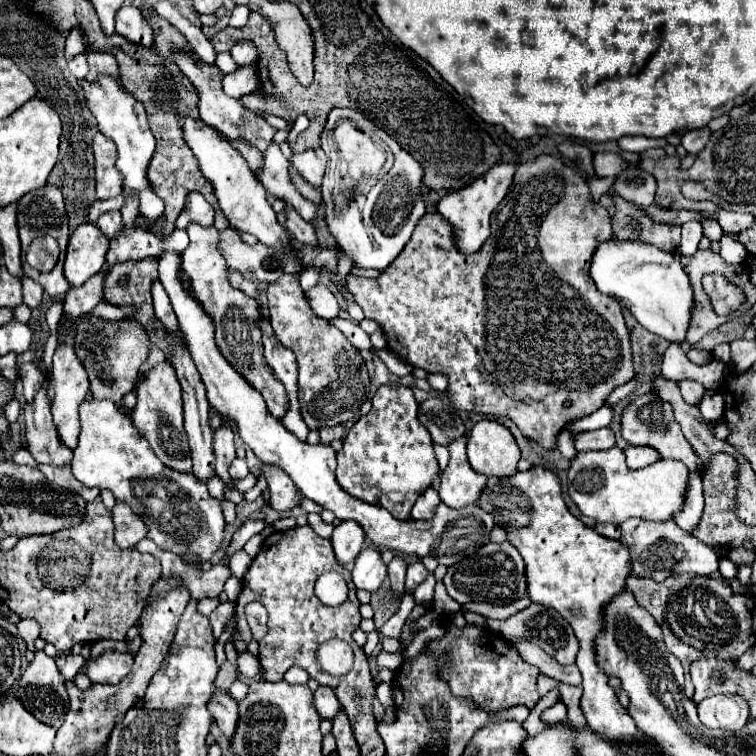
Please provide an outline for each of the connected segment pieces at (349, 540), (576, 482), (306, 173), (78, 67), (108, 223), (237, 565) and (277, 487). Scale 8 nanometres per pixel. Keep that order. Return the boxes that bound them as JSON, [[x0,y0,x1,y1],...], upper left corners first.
[[331,521,365,567],[569,447,689,525],[291,147,325,189],[69,53,89,79],[97,211,121,239],[229,549,251,579],[263,465,303,513]]

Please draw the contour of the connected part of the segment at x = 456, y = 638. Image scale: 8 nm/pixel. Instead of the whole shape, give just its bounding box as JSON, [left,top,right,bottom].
[429,621,541,711]

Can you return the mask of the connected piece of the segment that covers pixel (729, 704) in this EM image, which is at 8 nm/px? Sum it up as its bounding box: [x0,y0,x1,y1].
[697,695,749,731]

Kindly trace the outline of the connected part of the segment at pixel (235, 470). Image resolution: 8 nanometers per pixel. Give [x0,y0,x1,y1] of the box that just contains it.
[229,459,249,479]

